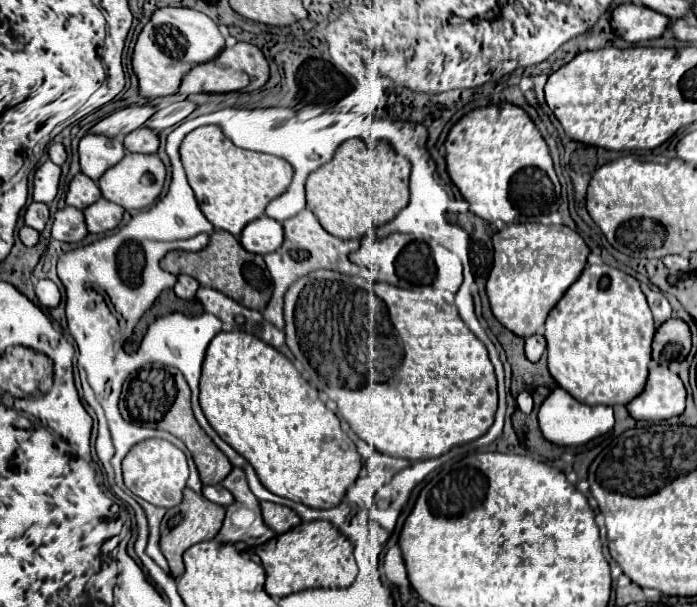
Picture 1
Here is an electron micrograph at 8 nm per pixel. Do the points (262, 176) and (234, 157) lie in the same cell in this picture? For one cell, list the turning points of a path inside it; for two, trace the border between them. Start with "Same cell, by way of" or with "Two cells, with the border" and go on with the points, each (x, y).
Same cell, by way of (258, 173)

